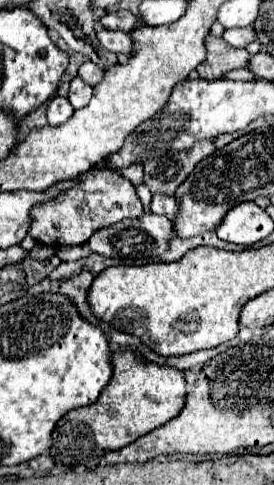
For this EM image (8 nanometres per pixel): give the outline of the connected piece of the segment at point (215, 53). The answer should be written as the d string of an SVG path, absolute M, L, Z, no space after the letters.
M207 37L207 59L197 67L203 79L221 79L225 73L247 67L251 55L247 49L235 49L221 37Z

